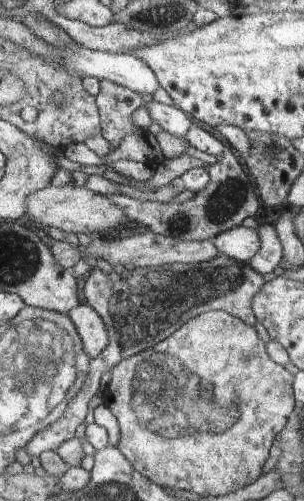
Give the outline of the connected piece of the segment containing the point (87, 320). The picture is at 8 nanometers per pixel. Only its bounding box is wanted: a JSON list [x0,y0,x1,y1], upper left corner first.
[69,301,109,358]

